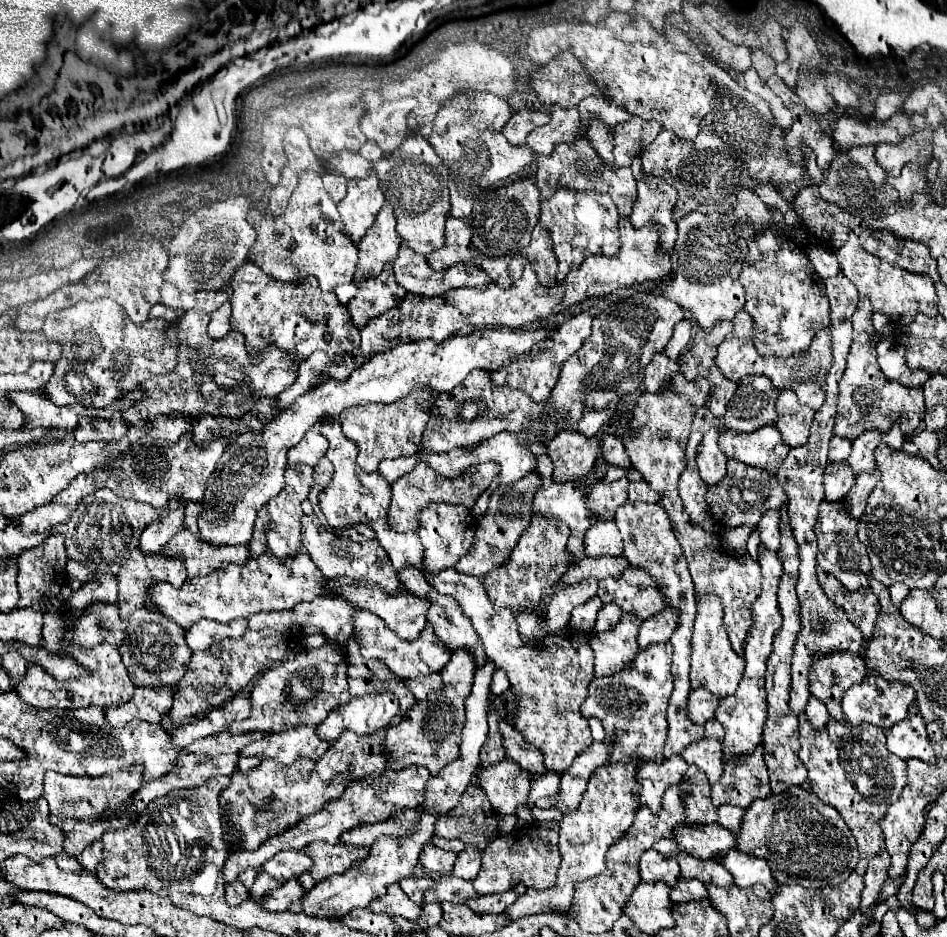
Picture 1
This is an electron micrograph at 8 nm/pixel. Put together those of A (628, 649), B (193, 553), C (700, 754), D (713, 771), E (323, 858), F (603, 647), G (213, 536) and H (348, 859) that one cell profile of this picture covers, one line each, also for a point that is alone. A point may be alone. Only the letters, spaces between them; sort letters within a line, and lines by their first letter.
A F
B
C D
E H
G

